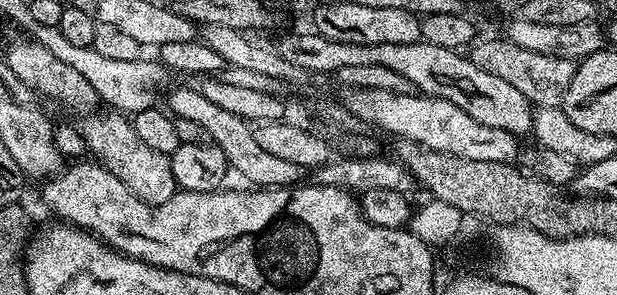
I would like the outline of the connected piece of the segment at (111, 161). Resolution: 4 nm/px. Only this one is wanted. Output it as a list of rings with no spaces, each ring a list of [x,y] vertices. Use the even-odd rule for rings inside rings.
[[[92,111],[87,114],[84,122],[79,122],[78,128],[84,148],[99,164],[109,169],[138,199],[142,199],[151,205],[166,203],[178,191],[174,171],[172,170],[172,159],[169,154],[162,151],[153,151],[147,143],[142,143],[138,135],[132,129],[131,120],[122,112],[117,111]]]

